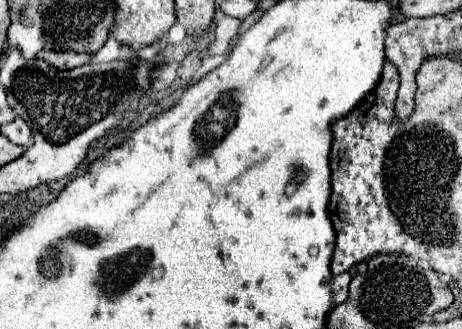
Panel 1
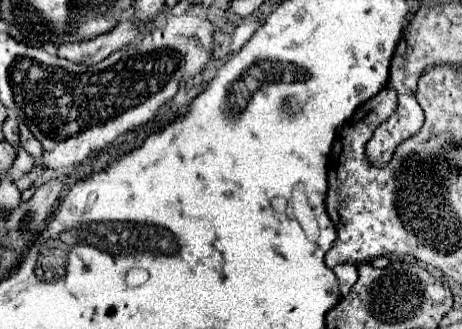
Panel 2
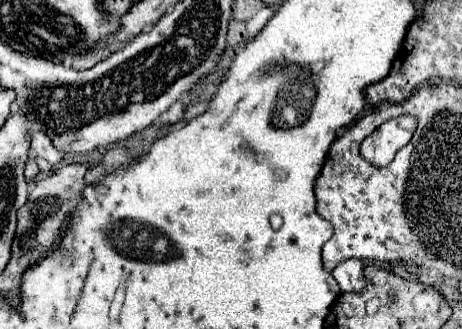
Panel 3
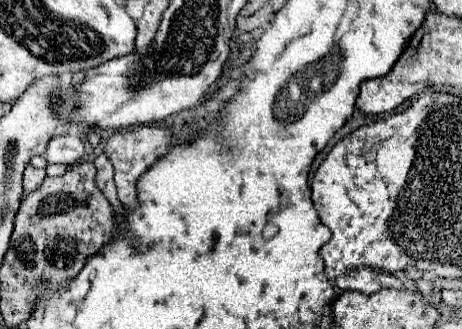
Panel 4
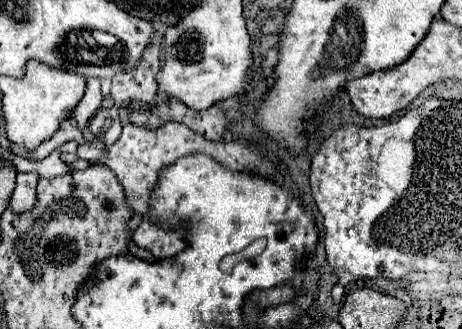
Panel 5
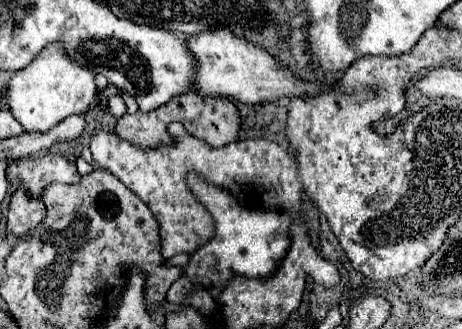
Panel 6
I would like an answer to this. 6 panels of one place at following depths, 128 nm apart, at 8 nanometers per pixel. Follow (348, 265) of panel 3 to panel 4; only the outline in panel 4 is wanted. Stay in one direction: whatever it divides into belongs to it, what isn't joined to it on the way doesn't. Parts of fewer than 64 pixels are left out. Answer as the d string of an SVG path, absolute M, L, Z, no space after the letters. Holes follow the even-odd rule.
M359 267L346 272L344 276L338 276L335 279L335 284L341 290L348 289L348 286L355 286L355 291L360 291L366 294L373 294L380 291L382 288L403 289L402 282L391 274L378 273L371 268Z

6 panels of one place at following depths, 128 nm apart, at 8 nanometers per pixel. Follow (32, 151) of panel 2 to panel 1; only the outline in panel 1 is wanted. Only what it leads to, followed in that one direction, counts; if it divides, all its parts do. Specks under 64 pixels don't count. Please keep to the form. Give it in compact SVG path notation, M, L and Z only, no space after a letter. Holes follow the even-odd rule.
M16 116L16 118L12 120L12 124L6 124L6 126L2 128L2 134L4 134L10 142L14 142L14 144L20 144L20 146L30 146L30 144L32 144L30 126L28 126L20 116Z

